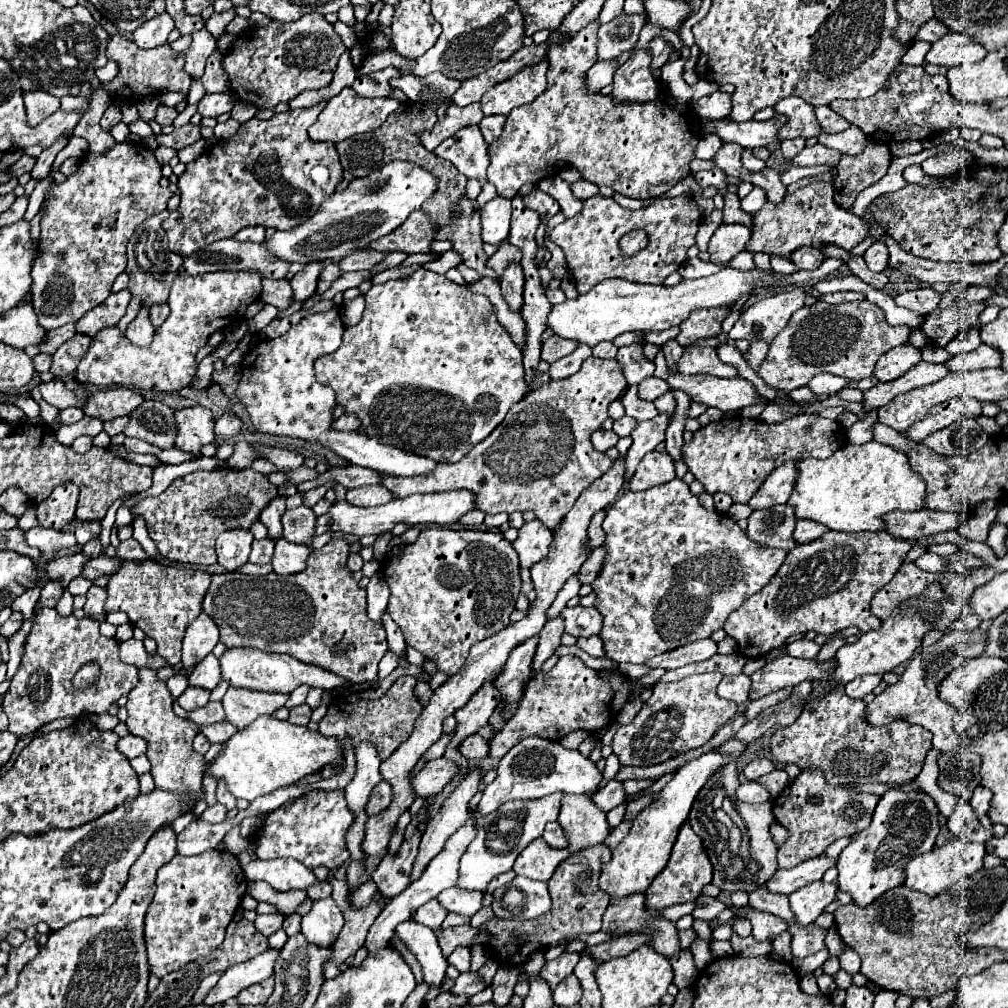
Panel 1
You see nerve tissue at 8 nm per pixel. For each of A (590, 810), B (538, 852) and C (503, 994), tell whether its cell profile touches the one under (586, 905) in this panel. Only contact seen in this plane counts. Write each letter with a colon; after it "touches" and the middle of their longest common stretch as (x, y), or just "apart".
A: touches (586, 848)
B: touches (557, 866)
C: touches (509, 966)

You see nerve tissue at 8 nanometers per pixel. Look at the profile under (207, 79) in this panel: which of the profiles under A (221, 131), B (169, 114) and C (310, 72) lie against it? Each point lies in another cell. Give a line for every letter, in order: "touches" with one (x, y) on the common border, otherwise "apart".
A: apart
B: apart
C: touches (226, 73)

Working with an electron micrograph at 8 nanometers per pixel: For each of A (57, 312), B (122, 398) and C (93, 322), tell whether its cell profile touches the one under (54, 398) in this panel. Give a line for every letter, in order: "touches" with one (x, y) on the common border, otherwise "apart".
A: apart
B: touches (87, 399)
C: apart

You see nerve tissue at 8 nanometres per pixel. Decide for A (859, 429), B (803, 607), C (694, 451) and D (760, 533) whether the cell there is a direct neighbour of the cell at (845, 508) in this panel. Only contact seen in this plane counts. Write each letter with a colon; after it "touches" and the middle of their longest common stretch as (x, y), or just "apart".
A: touches (860, 443)
B: touches (855, 532)
C: touches (826, 457)
D: touches (794, 509)

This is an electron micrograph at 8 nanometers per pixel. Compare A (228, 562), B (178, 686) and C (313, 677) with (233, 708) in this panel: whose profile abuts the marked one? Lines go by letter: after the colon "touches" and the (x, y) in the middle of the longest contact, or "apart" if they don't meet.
A: apart
B: apart
C: touches (259, 690)

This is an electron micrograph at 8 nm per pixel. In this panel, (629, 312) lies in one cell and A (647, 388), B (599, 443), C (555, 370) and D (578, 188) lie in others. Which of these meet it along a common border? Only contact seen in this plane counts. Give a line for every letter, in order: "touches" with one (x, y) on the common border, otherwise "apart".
A: apart
B: apart
C: touches (585, 343)
D: apart

